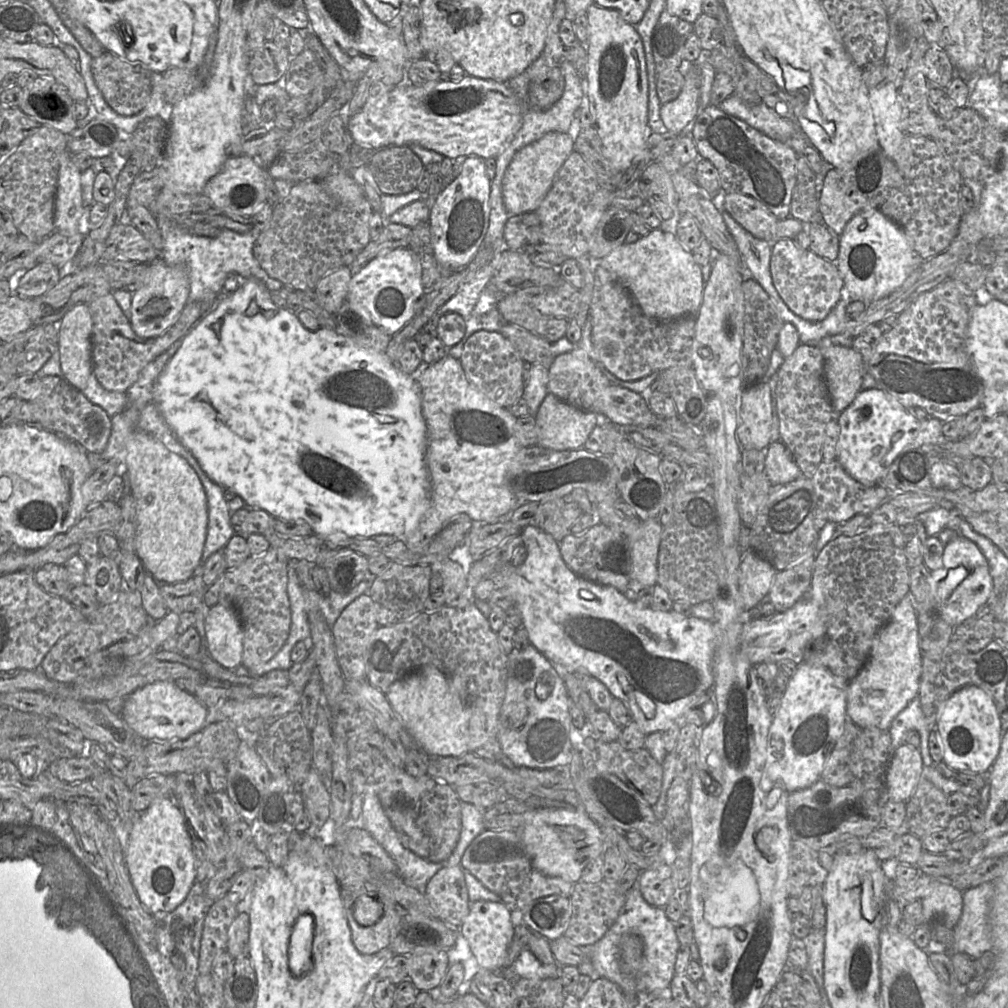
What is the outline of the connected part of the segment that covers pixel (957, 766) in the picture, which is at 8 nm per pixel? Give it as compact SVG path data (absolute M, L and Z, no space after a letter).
M965 686L942 705L934 727L943 742L943 761L954 771L990 771L1001 747L1001 720L994 699L977 686Z

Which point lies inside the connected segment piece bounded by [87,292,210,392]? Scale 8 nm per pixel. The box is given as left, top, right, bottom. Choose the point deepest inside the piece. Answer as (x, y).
(118, 354)

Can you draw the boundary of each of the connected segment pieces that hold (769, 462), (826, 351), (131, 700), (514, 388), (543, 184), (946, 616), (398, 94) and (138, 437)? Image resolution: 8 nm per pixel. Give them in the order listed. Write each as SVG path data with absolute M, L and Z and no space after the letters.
M782 441L771 442L766 448L764 472L773 485L786 484L803 475Z
M852 347L820 348L824 356L824 378L834 410L842 412L862 390L865 363Z
M157 681L136 689L124 698L120 715L144 740L186 739L208 722L208 708L171 681Z
M480 330L473 333L465 341L459 361L468 380L497 405L508 408L523 397L525 361L500 332Z
M555 131L521 148L508 165L502 182L503 202L509 214L535 212L551 189L561 166L573 151L573 139L567 133Z
M959 534L944 545L942 564L930 572L928 583L933 611L952 627L958 626L985 605L993 589L985 556L976 544Z
M465 75L459 81L440 80L423 86L399 84L381 97L369 99L355 114L349 115L349 103L341 108L343 118L353 141L360 145L381 149L389 146L418 144L449 159L460 156L497 158L519 130L524 109L506 82Z
M136 429L126 443L126 465L136 508L135 554L158 583L191 578L202 565L208 507L203 485L187 461Z

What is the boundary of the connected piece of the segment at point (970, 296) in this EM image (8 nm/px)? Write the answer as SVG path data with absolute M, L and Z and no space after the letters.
M947 279L934 289L920 294L897 316L894 327L883 333L876 344L871 345L872 355L866 364L866 371L874 378L878 388L889 393L904 408L921 407L942 422L965 416L972 409L980 407L983 384L966 350L972 309L978 305L973 292L962 283Z

